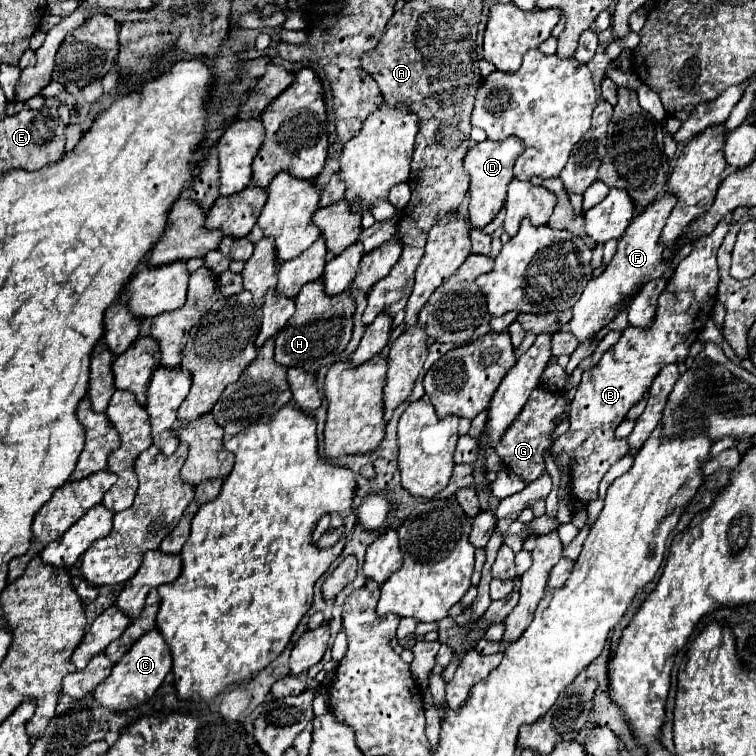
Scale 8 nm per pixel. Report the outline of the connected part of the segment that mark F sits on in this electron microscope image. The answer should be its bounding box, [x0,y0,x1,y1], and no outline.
[569,192,677,342]

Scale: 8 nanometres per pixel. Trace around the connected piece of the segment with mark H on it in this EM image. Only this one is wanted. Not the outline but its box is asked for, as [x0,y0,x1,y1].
[275,278,355,372]

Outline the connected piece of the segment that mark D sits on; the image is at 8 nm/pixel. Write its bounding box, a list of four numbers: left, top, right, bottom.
[465,138,523,228]

